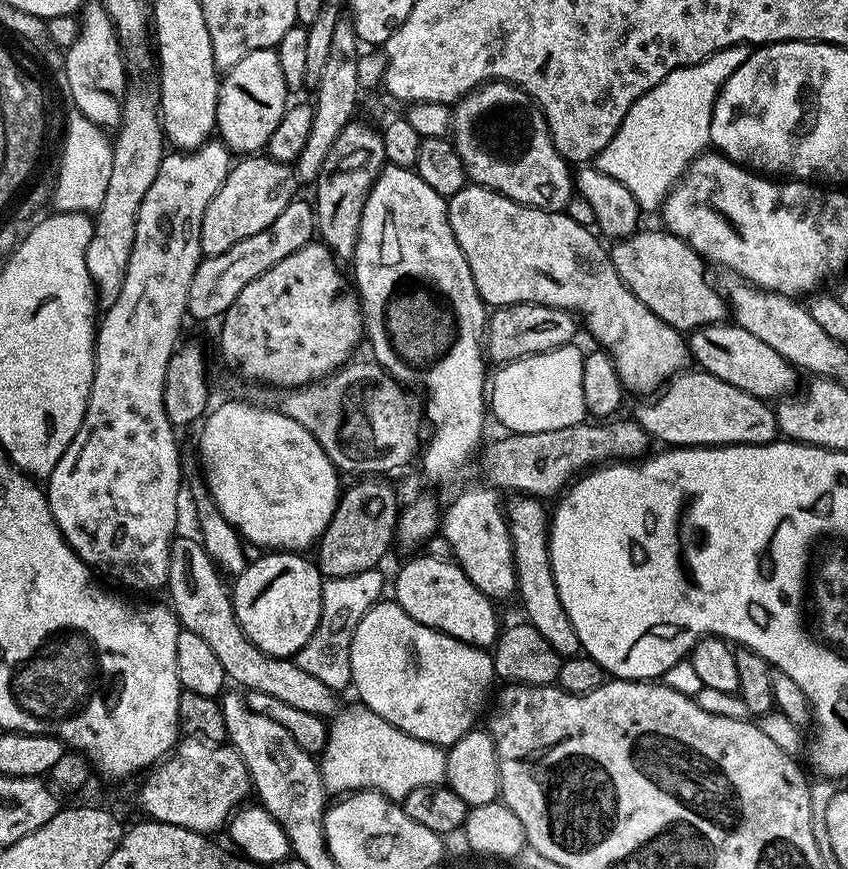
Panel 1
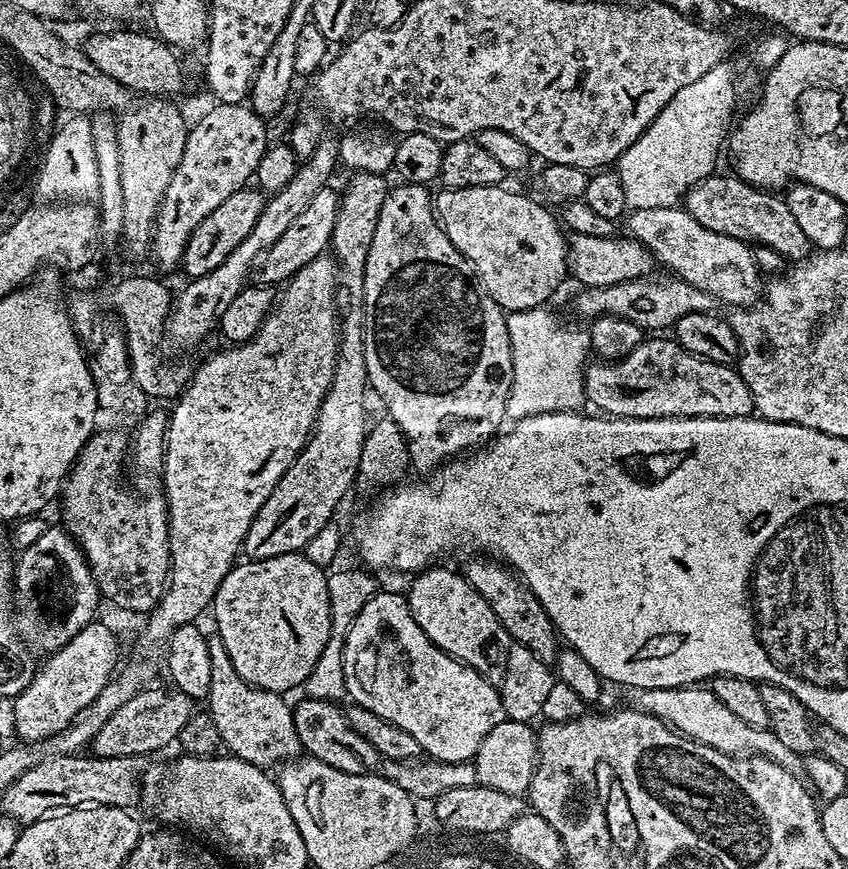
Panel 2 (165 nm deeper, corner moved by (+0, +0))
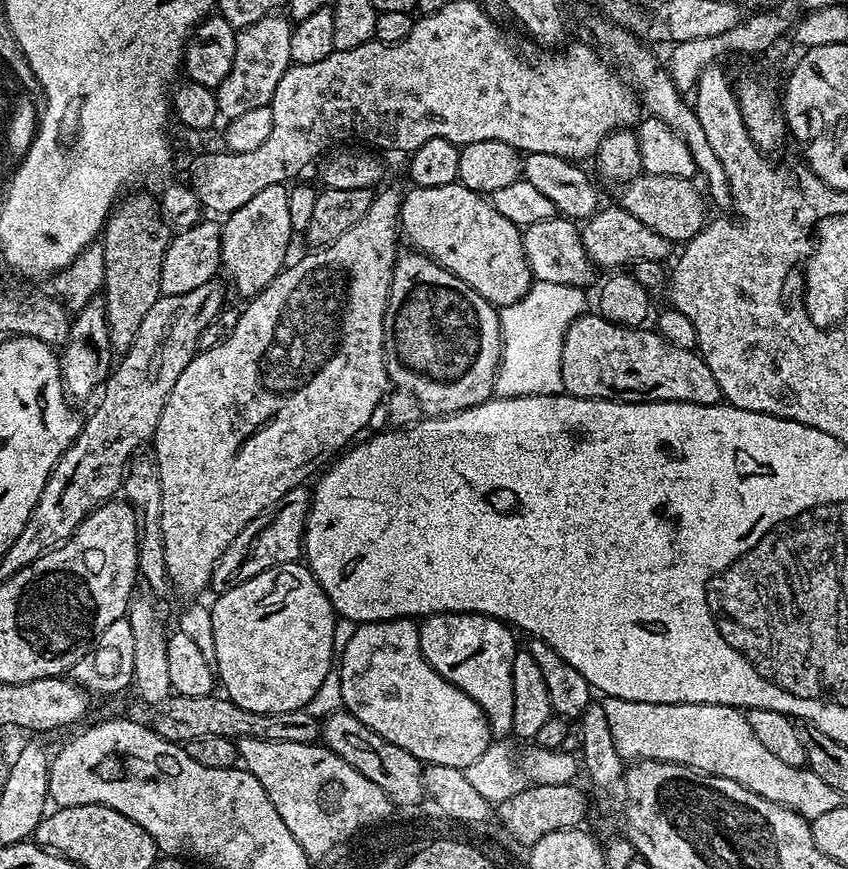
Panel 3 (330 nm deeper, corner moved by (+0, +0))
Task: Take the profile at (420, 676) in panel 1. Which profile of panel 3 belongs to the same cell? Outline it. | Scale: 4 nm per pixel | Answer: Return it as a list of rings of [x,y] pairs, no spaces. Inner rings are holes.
[[[411,619],[379,620],[357,627],[346,650],[338,657],[338,671],[342,686],[343,707],[352,713],[358,722],[370,726],[374,734],[386,738],[394,746],[402,746],[414,758],[425,765],[454,766],[466,769],[481,758],[488,745],[493,743],[492,731],[488,728],[486,714],[458,686],[454,686],[438,670],[426,662],[420,645],[420,629]]]

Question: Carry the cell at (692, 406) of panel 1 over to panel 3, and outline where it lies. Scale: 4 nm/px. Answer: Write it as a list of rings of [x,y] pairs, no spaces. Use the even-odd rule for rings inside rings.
[[[585,314],[574,321],[570,330],[566,330],[566,338],[562,342],[562,386],[564,392],[569,396],[586,398],[587,400],[621,400],[627,404],[661,404],[670,402],[671,404],[719,404],[722,397],[720,387],[714,378],[714,370],[711,363],[700,357],[699,351],[693,349],[679,349],[678,346],[671,345],[670,342],[663,339],[656,330],[647,332],[647,327],[623,328],[620,324],[610,322],[604,316],[599,314]]]

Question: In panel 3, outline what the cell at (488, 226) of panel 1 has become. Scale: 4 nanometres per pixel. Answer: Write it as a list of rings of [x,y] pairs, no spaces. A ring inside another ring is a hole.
[[[459,182],[446,186],[430,186],[429,188],[409,187],[401,203],[399,231],[409,240],[413,249],[419,250],[425,256],[431,256],[450,274],[462,278],[482,298],[489,300],[497,309],[518,302],[528,293],[528,288],[534,283],[532,271],[526,262],[524,253],[524,237],[510,218],[502,218],[498,210],[494,210],[491,199],[487,195],[470,190]]]

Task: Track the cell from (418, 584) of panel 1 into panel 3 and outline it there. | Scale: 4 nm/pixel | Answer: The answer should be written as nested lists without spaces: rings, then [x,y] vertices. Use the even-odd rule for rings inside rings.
[[[439,612],[423,617],[420,645],[426,662],[458,690],[470,694],[486,714],[493,737],[512,736],[514,726],[514,658],[518,645],[513,629],[502,620],[477,612]]]

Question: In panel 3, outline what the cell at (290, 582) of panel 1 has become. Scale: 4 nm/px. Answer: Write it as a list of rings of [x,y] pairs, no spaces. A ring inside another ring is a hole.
[[[307,563],[280,564],[276,568],[266,570],[254,578],[242,582],[242,586],[234,586],[230,590],[219,593],[215,599],[216,601],[210,604],[214,622],[214,654],[216,655],[214,671],[218,677],[219,687],[221,689],[224,687],[223,695],[238,706],[242,706],[242,710],[250,710],[254,714],[282,714],[286,710],[307,709],[310,698],[314,698],[314,694],[318,694],[318,686],[322,686],[322,682],[326,682],[326,674],[333,671],[334,626],[338,619],[330,598],[324,593],[320,583],[316,581],[316,576],[308,568]]]

